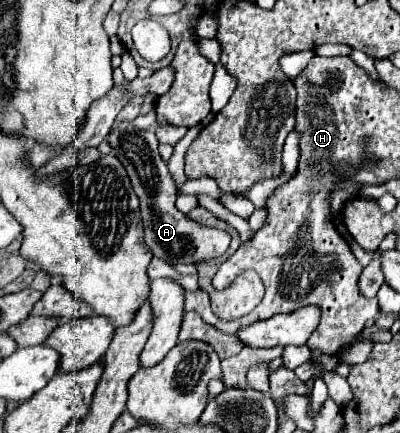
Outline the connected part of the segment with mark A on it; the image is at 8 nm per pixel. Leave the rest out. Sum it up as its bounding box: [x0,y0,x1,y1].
[109,123,231,265]

